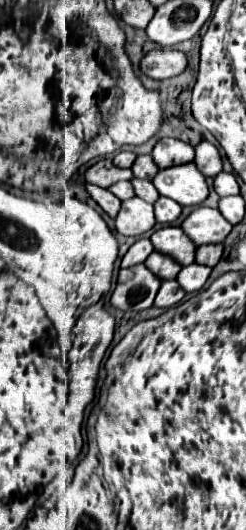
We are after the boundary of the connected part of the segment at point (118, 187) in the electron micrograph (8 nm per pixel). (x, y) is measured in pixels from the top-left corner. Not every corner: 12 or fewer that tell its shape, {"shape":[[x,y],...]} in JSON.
{"shape":[[119,181],[111,185],[115,197],[131,199],[135,195],[131,181]]}

